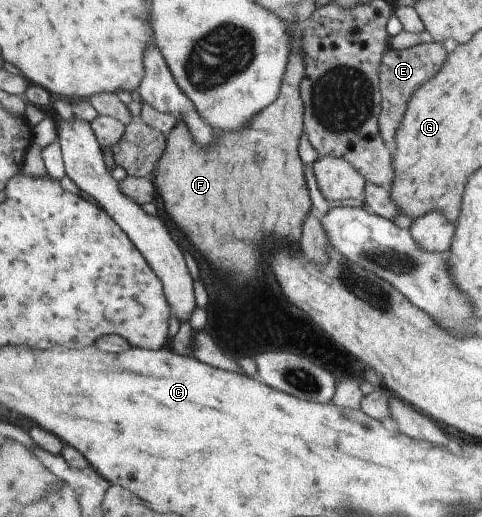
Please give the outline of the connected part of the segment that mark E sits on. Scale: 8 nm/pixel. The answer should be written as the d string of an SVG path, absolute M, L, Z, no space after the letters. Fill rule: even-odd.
M440 42L422 43L406 51L397 51L390 48L384 58L380 60L381 88L384 90L383 111L379 120L379 127L382 129L382 136L389 146L392 154L397 145L397 130L401 127L409 107L409 100L413 94L434 78L445 66L449 53L442 48Z

